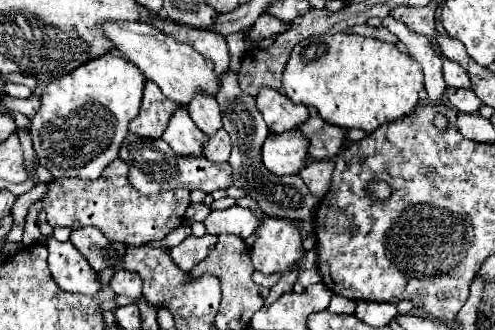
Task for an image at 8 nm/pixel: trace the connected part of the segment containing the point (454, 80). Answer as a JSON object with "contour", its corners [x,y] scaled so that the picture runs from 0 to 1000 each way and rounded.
{"contour":[[[895,179],[895,233],[899,233],[899,252],[907,264],[935,264],[935,270],[952,270],[952,233],[943,227],[943,215],[919,191],[919,185],[907,185],[907,179]]]}

